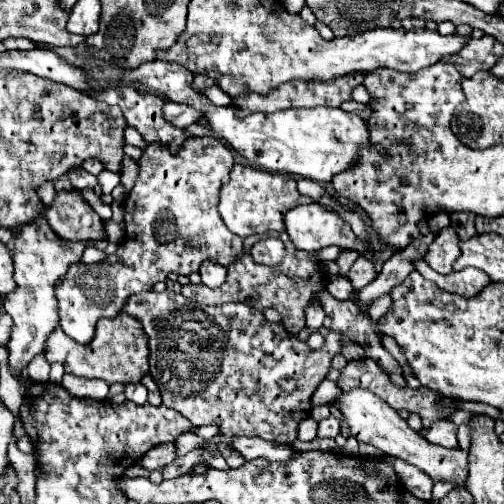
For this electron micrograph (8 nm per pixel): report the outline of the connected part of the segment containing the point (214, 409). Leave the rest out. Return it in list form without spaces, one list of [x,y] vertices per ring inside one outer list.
[[[148,291],[146,303],[134,295],[124,305],[124,313],[142,323],[150,337],[150,375],[160,389],[162,403],[182,413],[194,427],[218,425],[218,441],[230,447],[234,437],[262,437],[274,443],[296,441],[300,421],[310,415],[312,393],[326,377],[330,361],[342,349],[342,335],[330,331],[322,349],[314,351],[296,337],[288,337],[280,323],[270,323],[264,315],[242,303],[228,303],[220,307],[194,307],[192,301],[172,291]]]

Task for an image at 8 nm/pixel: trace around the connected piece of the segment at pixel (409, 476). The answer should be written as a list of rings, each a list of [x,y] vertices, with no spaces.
[[[388,457],[388,461],[392,461],[394,469],[396,469],[396,475],[400,479],[400,483],[404,485],[404,489],[408,489],[412,495],[416,495],[418,499],[422,501],[428,501],[432,503],[432,479],[424,473],[420,473],[414,465],[408,465],[406,461],[400,461],[400,459],[394,459],[394,457]]]

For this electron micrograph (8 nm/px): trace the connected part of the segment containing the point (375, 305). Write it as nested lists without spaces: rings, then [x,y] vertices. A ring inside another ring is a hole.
[[[388,295],[388,297],[380,297],[380,301],[372,301],[372,309],[368,309],[368,315],[370,315],[374,321],[378,321],[380,317],[386,315],[386,311],[390,309],[390,305],[392,305],[390,295]]]

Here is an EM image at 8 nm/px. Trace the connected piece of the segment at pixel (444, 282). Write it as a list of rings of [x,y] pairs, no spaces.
[[[422,259],[416,261],[416,269],[420,271],[422,277],[436,283],[440,289],[456,293],[460,297],[476,297],[488,283],[492,283],[492,279],[480,269],[462,269],[450,275],[440,275]]]

